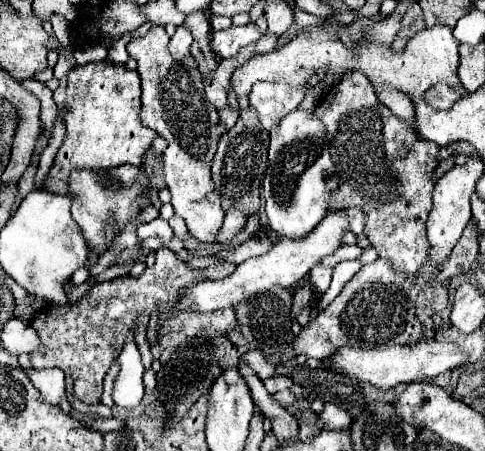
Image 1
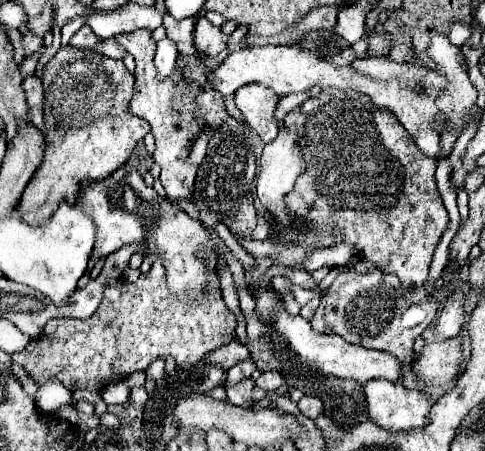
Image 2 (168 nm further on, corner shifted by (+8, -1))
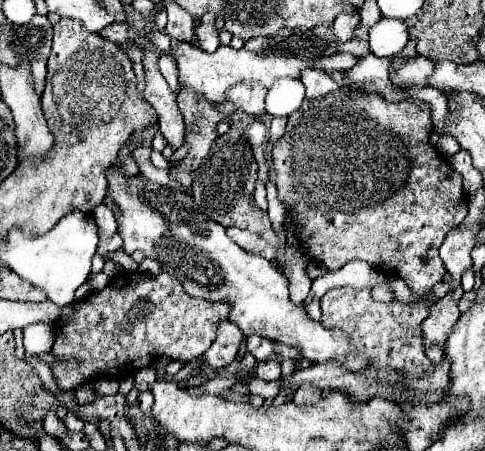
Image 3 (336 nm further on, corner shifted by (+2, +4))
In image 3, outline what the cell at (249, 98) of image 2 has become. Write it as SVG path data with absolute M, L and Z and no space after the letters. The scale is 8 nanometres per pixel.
M238 83L232 85L226 91L226 97L230 103L234 103L240 111L250 113L254 117L260 117L266 113L264 109L264 99L266 99L268 89L262 85L254 85L254 83Z

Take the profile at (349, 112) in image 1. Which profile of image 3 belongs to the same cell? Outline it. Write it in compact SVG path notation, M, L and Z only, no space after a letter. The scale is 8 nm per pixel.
M342 87L340 91L328 95L328 97L320 99L320 101L304 99L302 107L288 117L286 133L274 145L274 151L272 151L274 171L276 171L276 187L278 187L278 199L286 207L292 209L294 221L298 225L300 247L304 249L304 253L310 259L322 261L328 271L338 271L344 263L348 263L352 259L362 259L374 269L380 269L384 273L392 273L392 275L402 277L406 281L406 285L410 287L410 291L416 293L416 295L428 293L434 283L442 281L442 277L446 275L446 267L444 267L444 263L442 263L442 259L438 255L438 249L440 249L446 233L450 229L458 227L462 223L462 219L468 215L468 199L464 197L464 191L462 191L462 175L456 173L454 169L450 169L448 161L430 145L430 133L432 133L430 111L432 111L430 105L424 103L424 101L390 103L378 93L362 95L362 93L352 93L348 87Z

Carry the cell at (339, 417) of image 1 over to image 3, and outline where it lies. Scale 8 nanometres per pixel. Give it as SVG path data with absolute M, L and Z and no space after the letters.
M300 387L296 393L294 393L294 403L298 405L310 405L310 403L316 403L318 399L322 397L322 391L320 389L310 389L310 387Z

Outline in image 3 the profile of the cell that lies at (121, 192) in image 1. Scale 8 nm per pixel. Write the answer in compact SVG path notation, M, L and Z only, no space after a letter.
M112 167L108 173L108 197L114 199L114 203L120 207L120 217L118 217L118 231L124 239L124 251L134 253L136 249L144 251L146 257L156 259L162 267L162 271L168 271L172 277L176 277L184 291L192 297L200 297L206 301L226 301L230 305L230 321L236 323L246 337L250 335L260 335L274 339L278 343L284 343L288 347L296 347L302 351L302 355L314 363L322 363L326 359L338 359L338 357L352 357L356 355L356 349L352 349L350 339L340 329L326 329L318 321L312 321L308 313L300 307L294 305L288 299L288 279L280 269L276 269L274 263L260 255L246 253L240 249L232 239L228 239L226 229L218 225L216 221L210 221L194 199L188 193L174 191L166 185L156 185L150 183L146 177L126 177L120 173L116 167Z

